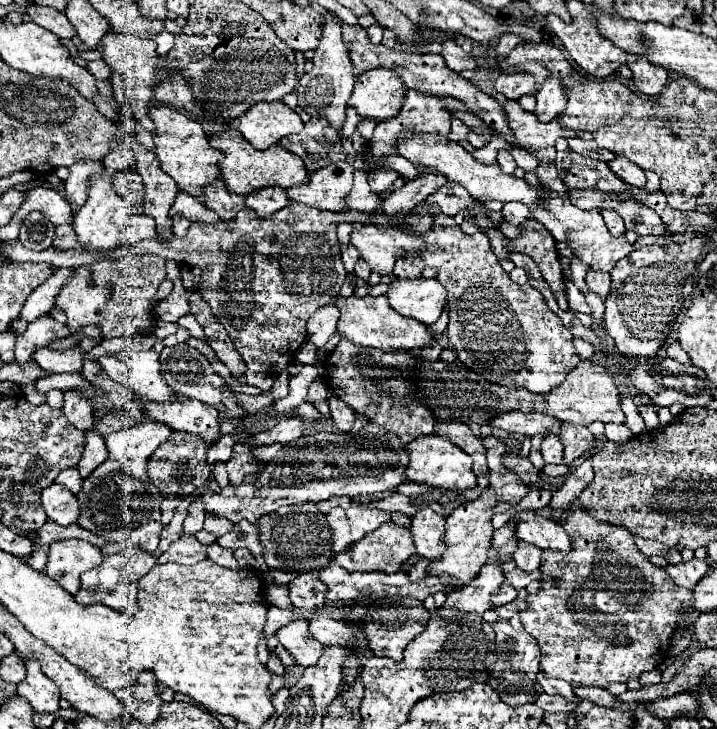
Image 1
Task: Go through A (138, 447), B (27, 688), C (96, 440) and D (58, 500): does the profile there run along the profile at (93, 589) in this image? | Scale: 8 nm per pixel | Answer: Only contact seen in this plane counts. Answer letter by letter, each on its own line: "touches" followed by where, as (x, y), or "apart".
A: touches (140, 548)
B: apart
C: apart
D: apart

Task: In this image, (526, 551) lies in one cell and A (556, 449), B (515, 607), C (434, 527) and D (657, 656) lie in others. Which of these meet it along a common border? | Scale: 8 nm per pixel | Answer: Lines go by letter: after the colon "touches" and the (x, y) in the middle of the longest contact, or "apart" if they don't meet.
A: apart
B: apart
C: apart
D: touches (540, 559)

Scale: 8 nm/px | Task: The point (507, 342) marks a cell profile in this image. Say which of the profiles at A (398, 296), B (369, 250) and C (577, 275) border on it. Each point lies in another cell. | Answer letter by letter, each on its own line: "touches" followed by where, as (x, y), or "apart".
A: touches (444, 288)
B: touches (410, 252)
C: apart

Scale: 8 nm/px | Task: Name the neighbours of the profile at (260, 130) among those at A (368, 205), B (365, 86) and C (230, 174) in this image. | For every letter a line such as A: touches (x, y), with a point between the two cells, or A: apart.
A: apart
B: apart
C: touches (250, 143)

